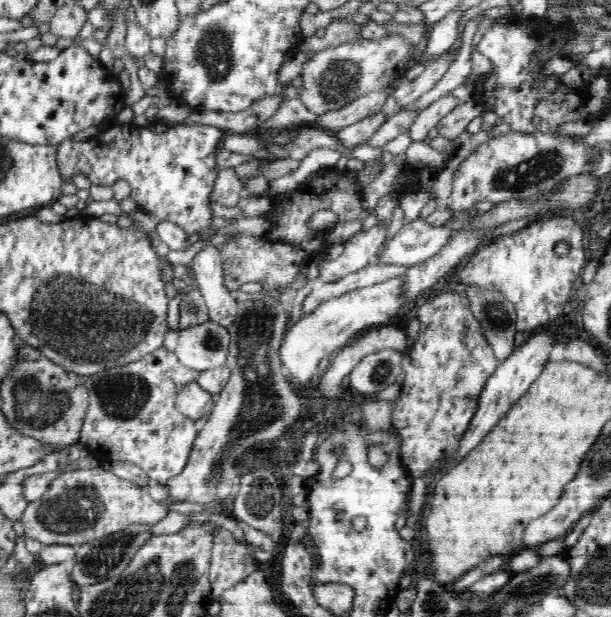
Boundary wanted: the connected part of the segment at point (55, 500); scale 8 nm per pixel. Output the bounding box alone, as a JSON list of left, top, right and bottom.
[21,467,168,545]

